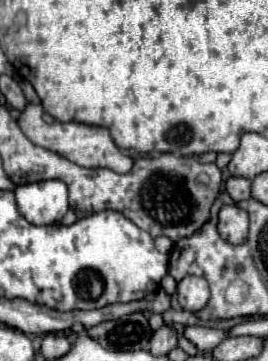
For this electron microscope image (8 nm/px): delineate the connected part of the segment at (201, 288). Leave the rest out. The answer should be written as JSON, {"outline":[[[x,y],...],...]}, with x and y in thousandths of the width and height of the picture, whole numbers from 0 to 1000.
{"outline":[[[694,762],[664,778],[664,839],[694,861],[746,861],[784,823],[784,801],[769,773],[739,762]]]}

